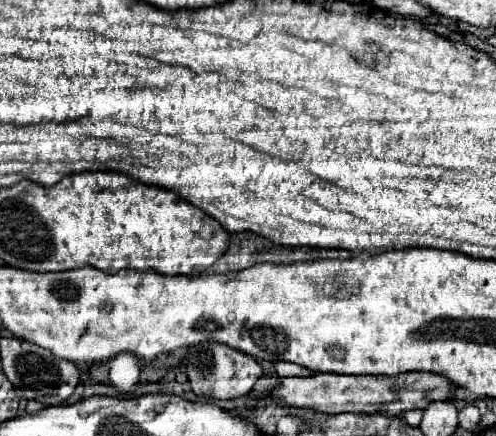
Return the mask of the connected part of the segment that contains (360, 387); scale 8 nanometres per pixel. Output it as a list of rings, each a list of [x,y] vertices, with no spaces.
[[[313,374],[307,378],[285,378],[273,390],[273,400],[283,400],[287,406],[321,410],[327,414],[353,412],[401,416],[407,410],[425,410],[429,402],[453,400],[455,390],[457,386],[453,386],[453,382],[447,382],[447,378],[439,378],[439,374],[397,374],[395,378]]]

